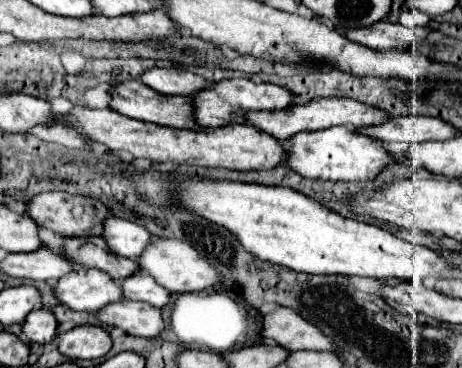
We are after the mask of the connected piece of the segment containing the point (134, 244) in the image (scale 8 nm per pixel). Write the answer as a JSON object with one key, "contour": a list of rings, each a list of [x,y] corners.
{"contour":[[[108,217],[102,227],[104,227],[102,239],[112,249],[112,253],[120,257],[136,259],[150,241],[150,233],[144,227],[126,219]]]}

